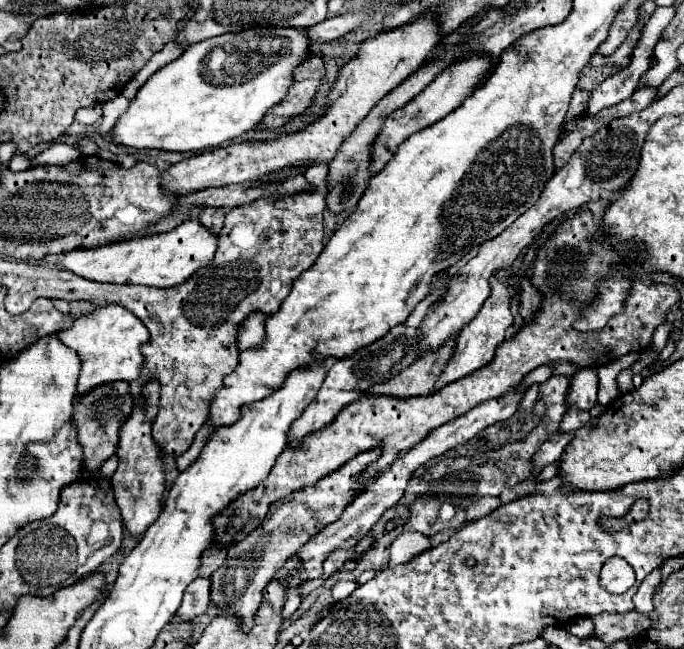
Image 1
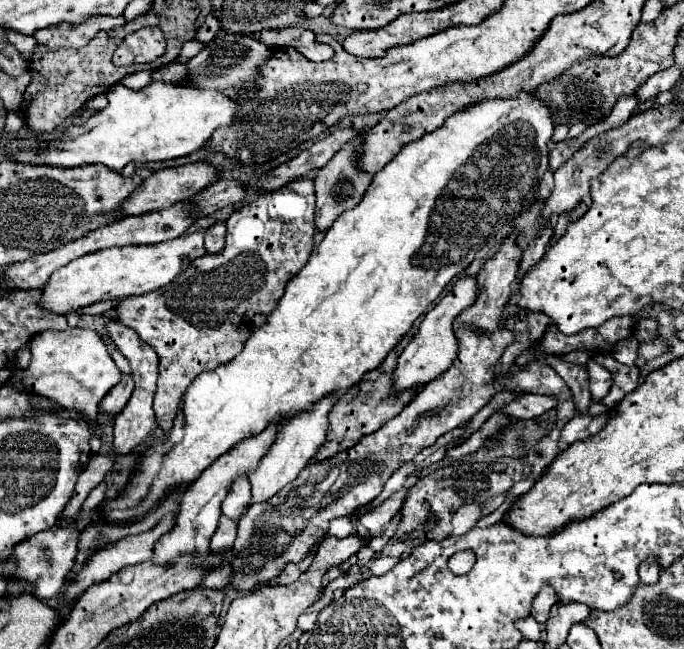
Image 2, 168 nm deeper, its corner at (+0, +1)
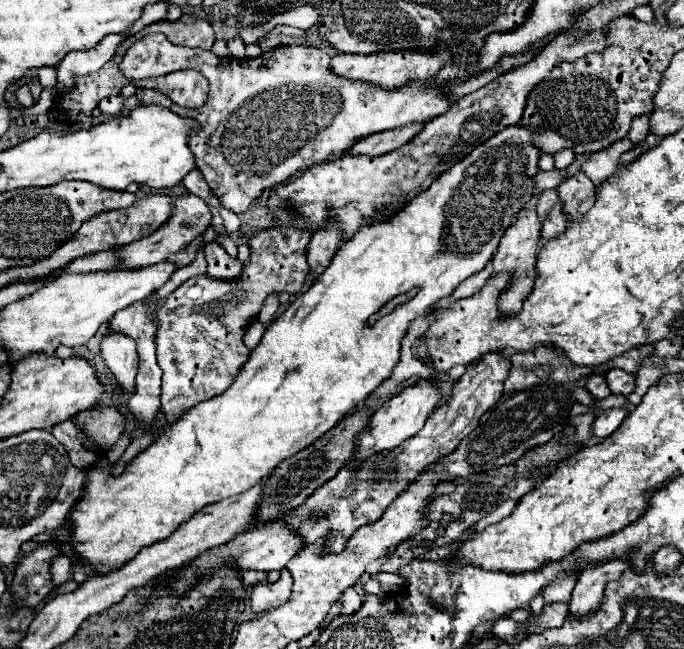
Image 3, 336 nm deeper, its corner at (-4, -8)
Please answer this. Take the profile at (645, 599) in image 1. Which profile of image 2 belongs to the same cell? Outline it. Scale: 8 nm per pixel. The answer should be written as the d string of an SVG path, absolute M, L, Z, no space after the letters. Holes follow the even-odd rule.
M649 558L649 562L641 562L639 578L643 584L655 584L659 580L661 566L657 566L657 558Z

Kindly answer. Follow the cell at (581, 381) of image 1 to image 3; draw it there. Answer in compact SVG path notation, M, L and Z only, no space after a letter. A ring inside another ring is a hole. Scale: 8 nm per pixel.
M611 369L607 371L605 375L607 379L607 385L611 389L613 395L629 395L633 389L635 389L635 375L623 371L623 369Z

